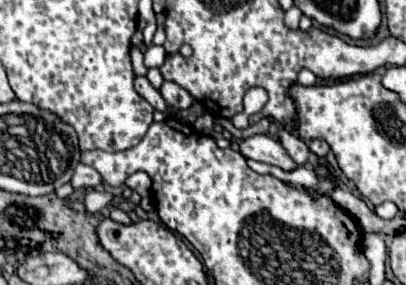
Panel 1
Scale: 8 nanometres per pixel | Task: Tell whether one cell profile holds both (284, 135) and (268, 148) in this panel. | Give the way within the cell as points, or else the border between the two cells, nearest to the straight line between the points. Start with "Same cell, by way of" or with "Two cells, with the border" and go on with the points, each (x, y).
Two cells, with the border (277, 137), (286, 149), (289, 157), (298, 166)

